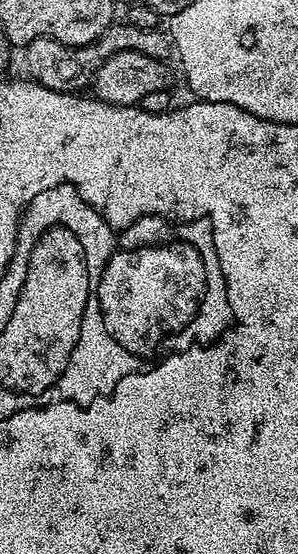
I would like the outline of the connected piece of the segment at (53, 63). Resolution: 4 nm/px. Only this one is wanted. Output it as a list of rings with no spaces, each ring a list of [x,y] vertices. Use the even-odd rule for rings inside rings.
[[[114,23],[102,37],[89,45],[64,45],[50,37],[40,37],[24,46],[25,69],[29,72],[26,74],[51,91],[80,94],[92,86],[93,76],[99,71],[99,67],[103,67],[103,63],[119,51],[139,51],[156,61],[164,62],[165,56],[168,53],[170,56],[171,53],[171,37],[168,32],[161,32],[160,28],[140,29],[128,23]]]

